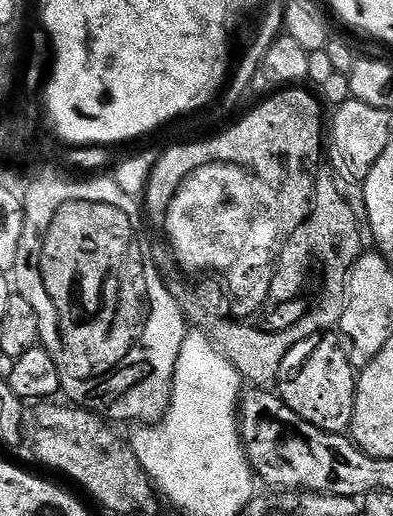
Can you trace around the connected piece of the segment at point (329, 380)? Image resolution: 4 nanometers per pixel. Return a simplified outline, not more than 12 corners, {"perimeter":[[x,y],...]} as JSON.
{"perimeter":[[340,342],[321,343],[279,387],[303,421],[345,433],[357,375]]}

